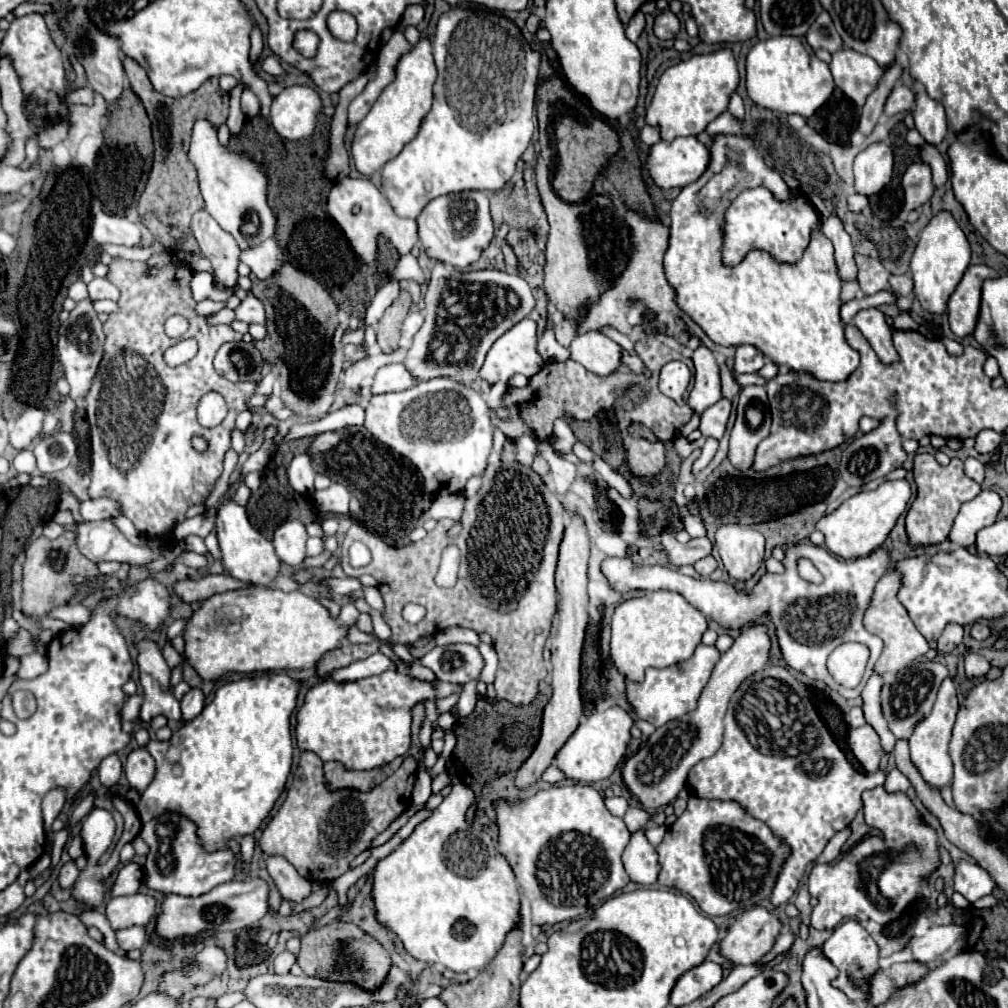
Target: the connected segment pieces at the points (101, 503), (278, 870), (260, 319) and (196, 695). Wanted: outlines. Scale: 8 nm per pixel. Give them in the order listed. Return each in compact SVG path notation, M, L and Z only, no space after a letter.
M87 499L81 503L81 515L85 521L101 521L119 515L117 503L111 499Z
M267 857L267 871L273 877L281 897L293 905L301 903L313 893L313 883L295 871L295 867L283 857Z
M247 295L239 307L235 309L235 317L239 321L245 321L245 323L265 323L265 309L263 309L263 303L259 299L255 299L253 295Z
M199 687L189 689L189 693L185 693L185 697L181 699L181 711L183 711L183 719L191 721L193 717L197 717L205 707L205 695Z

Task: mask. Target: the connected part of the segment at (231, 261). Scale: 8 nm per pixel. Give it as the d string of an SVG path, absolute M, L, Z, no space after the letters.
M197 211L191 219L193 235L199 243L203 255L209 257L215 273L217 289L235 289L237 287L237 265L239 265L239 247L235 239L219 227L219 223L205 211Z

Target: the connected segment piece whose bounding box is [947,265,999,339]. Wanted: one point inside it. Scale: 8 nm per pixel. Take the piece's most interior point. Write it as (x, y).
(963, 307)

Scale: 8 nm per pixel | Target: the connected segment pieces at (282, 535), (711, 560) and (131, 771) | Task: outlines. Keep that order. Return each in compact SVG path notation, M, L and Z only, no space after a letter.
M285 521L273 535L273 547L287 565L301 565L305 559L305 525L301 521Z
M705 557L705 559L697 561L693 567L697 569L697 573L701 573L703 577L707 577L707 575L711 575L717 569L717 561L715 561L715 557Z
M143 747L133 749L125 761L125 775L133 789L145 791L145 787L151 783L155 775L155 761L151 753L147 753Z

